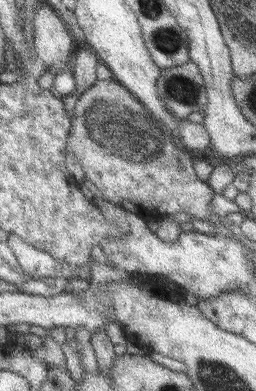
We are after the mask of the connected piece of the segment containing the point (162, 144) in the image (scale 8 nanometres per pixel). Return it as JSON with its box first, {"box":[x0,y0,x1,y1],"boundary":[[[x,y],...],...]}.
{"box":[66,80,222,222],"boundary":[[[98,80],[90,90],[76,96],[72,132],[66,150],[81,164],[84,178],[95,185],[102,199],[117,204],[125,211],[143,216],[150,222],[176,213],[188,214],[192,219],[206,219],[210,216],[220,216],[222,219],[222,215],[211,213],[210,203],[215,191],[197,174],[193,161],[195,154],[188,152],[166,131],[163,123],[128,88],[116,80]]]}

